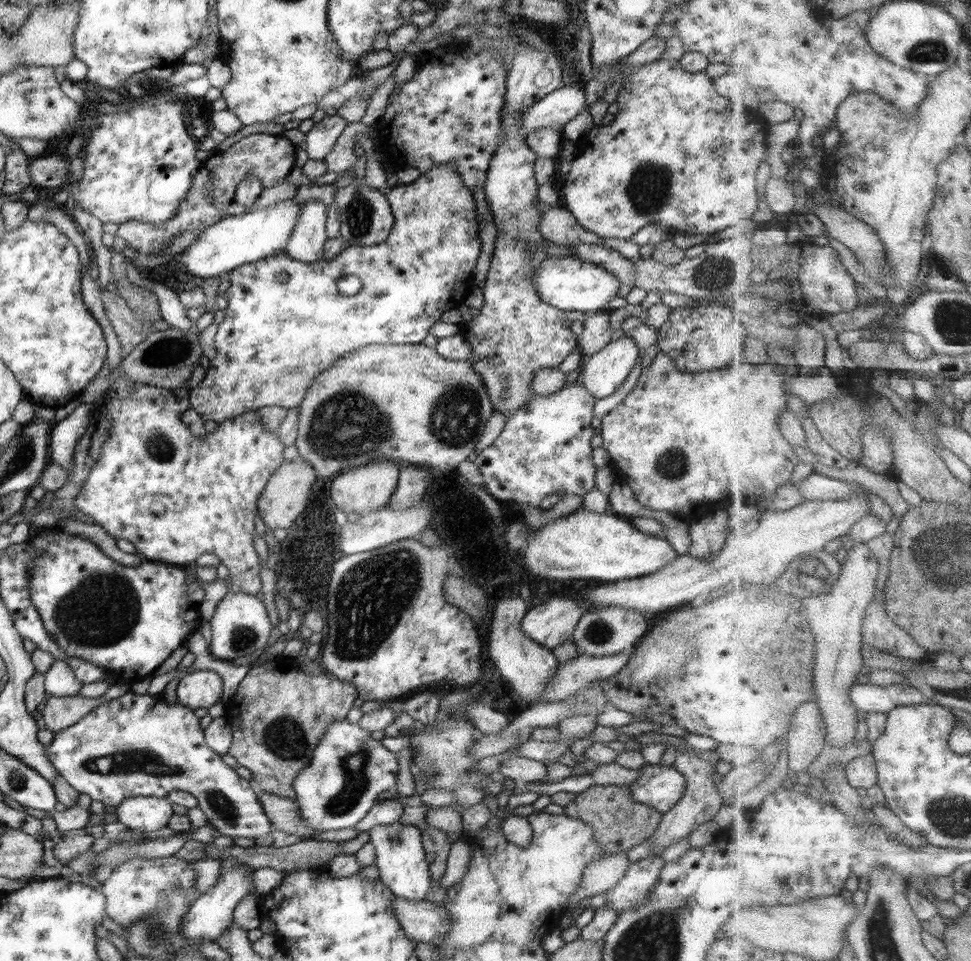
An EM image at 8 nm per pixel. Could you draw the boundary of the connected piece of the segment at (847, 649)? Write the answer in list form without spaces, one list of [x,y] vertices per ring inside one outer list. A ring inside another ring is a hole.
[[[859,543],[857,548],[849,552],[846,562],[843,564],[842,576],[838,579],[834,588],[828,594],[813,595],[804,599],[818,640],[817,650],[819,654],[817,655],[814,682],[817,700],[827,725],[827,742],[840,747],[840,749],[850,745],[855,740],[856,734],[858,734],[858,721],[861,721],[863,717],[863,713],[852,703],[851,693],[859,680],[860,674],[863,674],[862,670],[867,666],[864,657],[864,624],[868,608],[875,600],[878,576],[880,576],[878,556],[872,552],[870,546],[867,546],[866,543]]]

